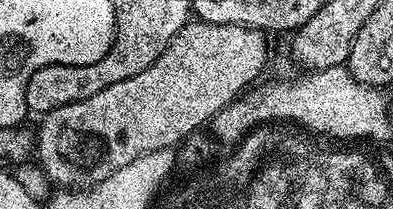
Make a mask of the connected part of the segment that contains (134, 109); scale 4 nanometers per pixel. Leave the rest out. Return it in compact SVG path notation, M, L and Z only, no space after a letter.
M193 18L171 38L167 50L143 74L135 78L123 78L115 86L107 86L91 98L59 106L44 113L41 130L35 134L35 160L41 163L45 176L61 190L88 190L101 184L115 170L135 162L148 152L172 149L184 136L192 134L196 128L210 123L238 96L242 95L254 83L253 80L265 68L269 60L269 44L266 33L259 28L231 26L230 24L212 24Z

